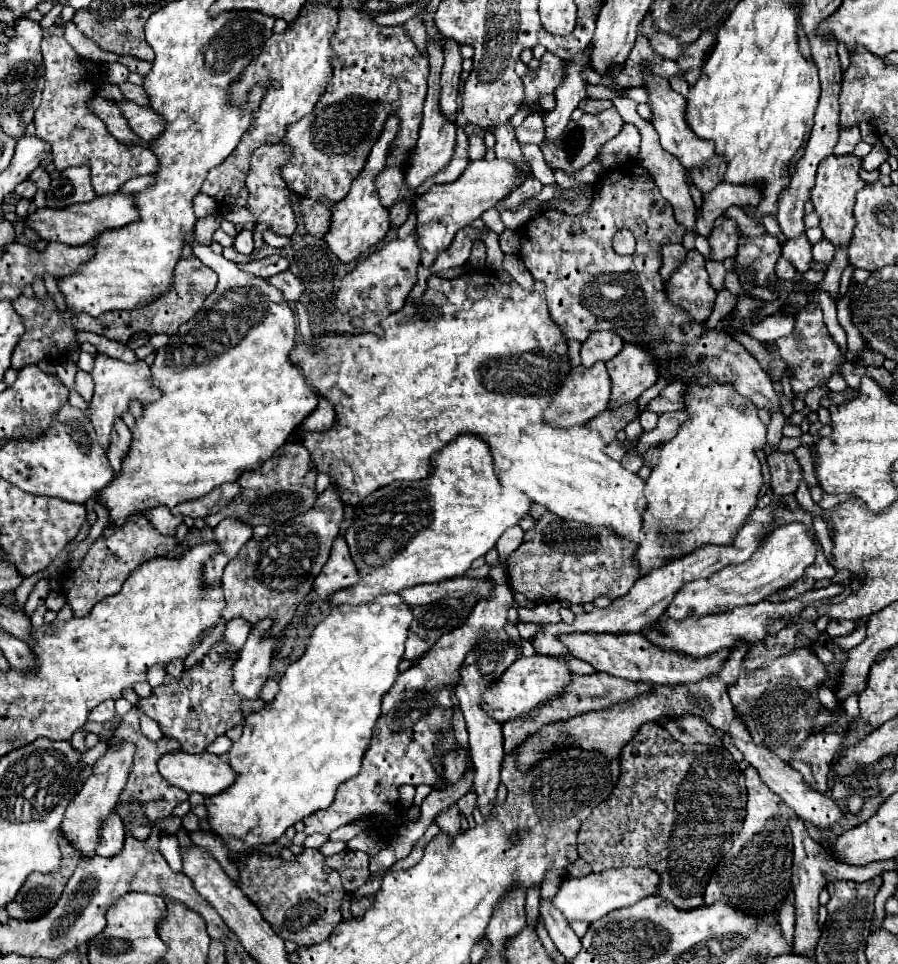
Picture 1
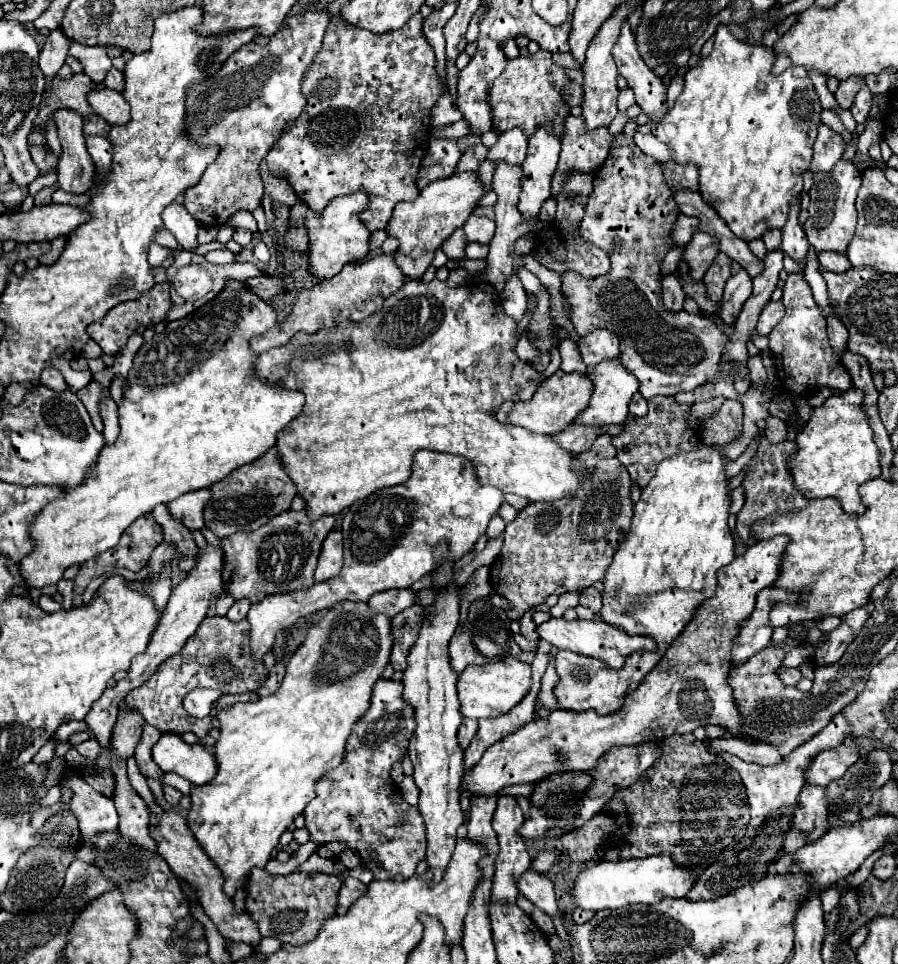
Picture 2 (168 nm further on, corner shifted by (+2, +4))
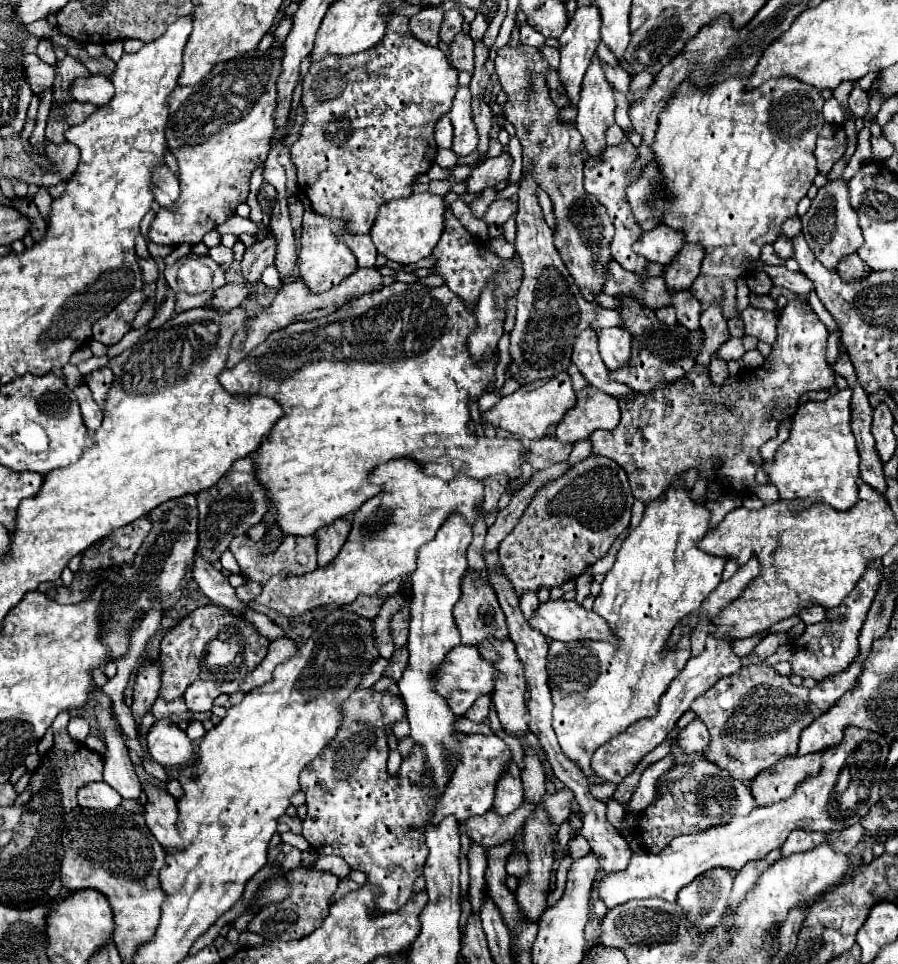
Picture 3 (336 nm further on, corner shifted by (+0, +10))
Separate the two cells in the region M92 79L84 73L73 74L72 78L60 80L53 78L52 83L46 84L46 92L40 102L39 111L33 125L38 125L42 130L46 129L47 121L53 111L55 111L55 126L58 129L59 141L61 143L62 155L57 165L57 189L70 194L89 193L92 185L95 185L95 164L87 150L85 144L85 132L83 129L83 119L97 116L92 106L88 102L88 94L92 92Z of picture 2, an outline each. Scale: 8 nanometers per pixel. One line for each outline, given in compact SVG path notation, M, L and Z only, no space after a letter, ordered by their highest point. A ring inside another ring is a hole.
M84 73L73 74L72 78L66 80L53 78L52 83L46 84L46 92L33 125L46 129L49 116L57 109L74 110L83 115L83 119L97 116L88 102L88 94L92 92L94 85L92 79Z
M57 109L55 122L62 148L57 165L57 189L76 195L89 193L97 182L95 164L85 144L83 115L74 110Z

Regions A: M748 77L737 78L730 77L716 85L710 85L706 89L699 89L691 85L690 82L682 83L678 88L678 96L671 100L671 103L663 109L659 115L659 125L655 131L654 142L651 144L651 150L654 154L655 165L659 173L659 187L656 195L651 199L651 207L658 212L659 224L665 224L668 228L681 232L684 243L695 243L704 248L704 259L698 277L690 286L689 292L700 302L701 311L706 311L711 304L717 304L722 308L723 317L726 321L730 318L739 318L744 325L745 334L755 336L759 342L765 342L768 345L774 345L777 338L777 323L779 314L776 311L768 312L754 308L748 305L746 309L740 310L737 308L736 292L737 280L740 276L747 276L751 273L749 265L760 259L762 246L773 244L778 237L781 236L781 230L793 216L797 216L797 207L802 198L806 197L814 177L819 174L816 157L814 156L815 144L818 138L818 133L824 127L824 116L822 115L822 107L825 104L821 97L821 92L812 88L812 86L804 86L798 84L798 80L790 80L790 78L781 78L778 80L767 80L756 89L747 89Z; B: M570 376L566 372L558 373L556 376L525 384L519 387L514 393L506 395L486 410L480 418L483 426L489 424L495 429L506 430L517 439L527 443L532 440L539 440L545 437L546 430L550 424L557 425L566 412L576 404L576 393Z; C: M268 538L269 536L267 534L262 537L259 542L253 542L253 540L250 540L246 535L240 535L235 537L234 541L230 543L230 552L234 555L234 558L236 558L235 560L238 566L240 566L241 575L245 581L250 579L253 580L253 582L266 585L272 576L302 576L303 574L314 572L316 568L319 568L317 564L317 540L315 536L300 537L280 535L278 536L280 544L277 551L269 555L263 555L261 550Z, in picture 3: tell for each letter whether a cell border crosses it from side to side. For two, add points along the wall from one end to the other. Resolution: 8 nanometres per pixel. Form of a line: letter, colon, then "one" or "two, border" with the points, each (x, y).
A: one
B: one
C: one

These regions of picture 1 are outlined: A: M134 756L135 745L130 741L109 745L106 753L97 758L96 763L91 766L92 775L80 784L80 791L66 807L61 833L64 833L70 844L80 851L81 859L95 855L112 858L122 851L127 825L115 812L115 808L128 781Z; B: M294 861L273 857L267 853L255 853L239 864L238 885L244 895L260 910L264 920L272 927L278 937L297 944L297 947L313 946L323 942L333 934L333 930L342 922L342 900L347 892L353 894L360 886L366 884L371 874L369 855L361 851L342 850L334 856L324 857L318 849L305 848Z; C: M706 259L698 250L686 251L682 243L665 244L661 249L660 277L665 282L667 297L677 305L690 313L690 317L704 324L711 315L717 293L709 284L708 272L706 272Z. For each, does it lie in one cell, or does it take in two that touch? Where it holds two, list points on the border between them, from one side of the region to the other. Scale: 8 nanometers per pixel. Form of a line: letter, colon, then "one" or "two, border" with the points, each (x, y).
A: two, border (114, 811), (111, 811), (99, 824), (97, 844), (93, 850), (95, 854)
B: two, border (325, 857), (324, 864), (338, 874), (341, 885), (346, 892)
C: two, border (687, 252), (675, 269), (665, 285)

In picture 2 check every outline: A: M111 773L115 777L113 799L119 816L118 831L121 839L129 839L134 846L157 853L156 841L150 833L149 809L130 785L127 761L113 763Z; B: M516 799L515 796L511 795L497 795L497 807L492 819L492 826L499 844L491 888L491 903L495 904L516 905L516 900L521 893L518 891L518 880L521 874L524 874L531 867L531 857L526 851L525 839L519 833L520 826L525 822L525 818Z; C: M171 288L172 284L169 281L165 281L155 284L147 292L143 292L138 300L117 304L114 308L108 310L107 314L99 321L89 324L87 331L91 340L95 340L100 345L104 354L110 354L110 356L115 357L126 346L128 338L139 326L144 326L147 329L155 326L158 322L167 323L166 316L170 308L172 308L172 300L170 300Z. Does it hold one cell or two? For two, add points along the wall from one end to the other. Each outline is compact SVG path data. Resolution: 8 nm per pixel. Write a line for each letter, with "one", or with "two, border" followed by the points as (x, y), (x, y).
A: one
B: one
C: one

